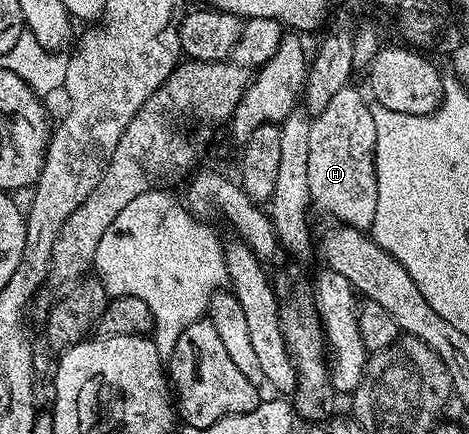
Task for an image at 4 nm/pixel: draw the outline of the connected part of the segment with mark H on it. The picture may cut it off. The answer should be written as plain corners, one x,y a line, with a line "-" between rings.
349,86
338,90
338,94
334,94
333,100
326,106
326,110
322,110
322,114
318,114
312,120
310,126
310,162
306,166
306,178
310,182
310,194
312,195
313,205
318,209
321,208
328,216
333,216
333,221
339,222
341,225
349,228
358,228
361,230
371,229
374,222
374,210
378,206
378,186
376,185
376,135
374,134
374,114
372,113
369,101
359,92
355,86

